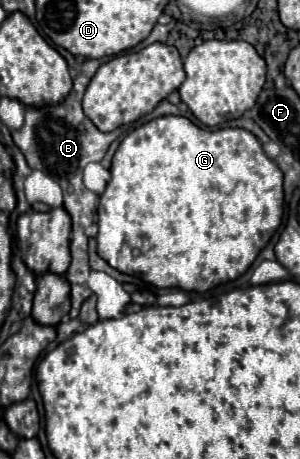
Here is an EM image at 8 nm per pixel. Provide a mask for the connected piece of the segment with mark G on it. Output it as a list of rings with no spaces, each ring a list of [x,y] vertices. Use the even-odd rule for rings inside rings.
[[[167,115],[167,117],[159,117],[153,119],[145,125],[141,125],[139,129],[135,129],[133,133],[129,133],[117,153],[113,155],[113,165],[111,165],[111,181],[105,189],[105,193],[101,195],[99,201],[99,211],[97,211],[97,225],[99,225],[99,233],[97,233],[97,253],[117,271],[127,273],[127,275],[135,275],[155,287],[177,287],[183,291],[209,291],[221,283],[227,281],[235,281],[237,277],[241,277],[251,263],[255,261],[255,257],[261,253],[261,249],[267,245],[267,241],[271,239],[273,231],[279,229],[283,219],[283,173],[277,167],[277,163],[273,159],[269,159],[261,147],[261,143],[257,141],[257,137],[245,129],[217,129],[217,131],[207,131],[197,127],[195,123],[191,123],[185,117],[175,117],[175,115]]]

